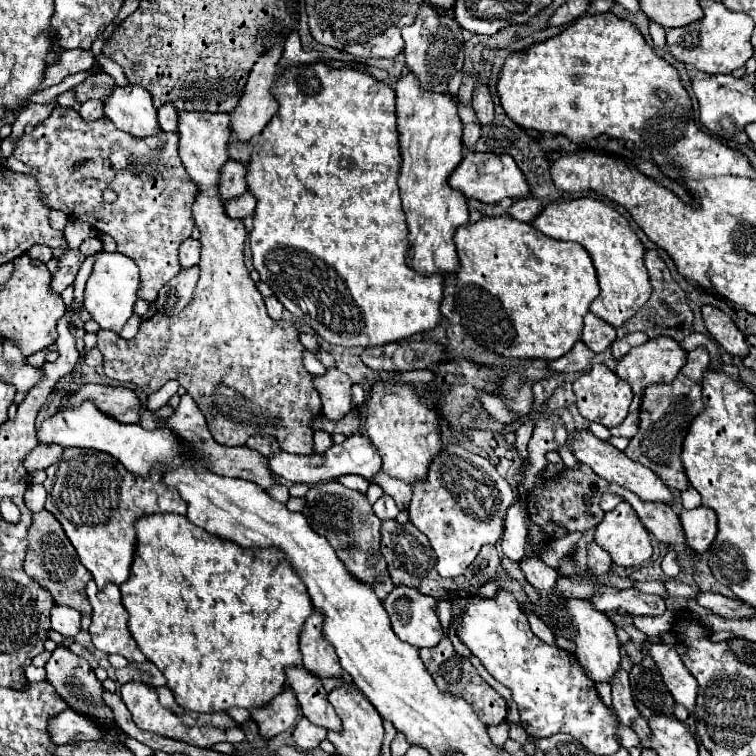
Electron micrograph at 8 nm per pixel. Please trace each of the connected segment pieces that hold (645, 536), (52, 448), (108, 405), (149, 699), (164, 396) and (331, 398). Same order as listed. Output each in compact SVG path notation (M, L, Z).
M621 501L613 511L605 513L595 527L595 541L599 541L613 563L621 567L637 567L653 555L649 531L627 501Z
M37 445L33 449L33 453L29 453L23 459L23 467L33 473L37 469L47 469L49 465L53 465L55 461L59 461L63 455L63 447L59 445Z
M81 385L67 397L61 409L75 409L75 405L81 405L83 401L93 401L97 409L103 409L103 413L109 413L109 417L115 417L115 421L119 423L139 421L141 403L133 389L107 387L107 385Z
M131 681L131 683L125 683L121 687L121 699L123 703L127 705L127 709L131 711L133 715L133 721L139 729L145 729L145 731L151 731L151 733L157 733L157 735L163 735L163 737L169 737L169 739L177 739L177 741L183 741L183 743L189 743L189 745L197 745L197 747L211 747L213 743L219 743L219 741L227 741L227 743L239 743L245 739L245 733L241 727L231 727L231 729L215 729L215 727L189 727L185 723L179 721L179 717L165 709L159 699L157 699L157 691L155 687L149 687L145 683L137 683L137 681Z
M167 381L159 391L155 391L155 393L147 397L147 409L151 411L159 410L177 393L177 389L179 389L179 383L177 381Z
M329 369L325 375L315 377L315 389L323 401L323 415L331 421L343 419L351 407L351 379L339 369Z

